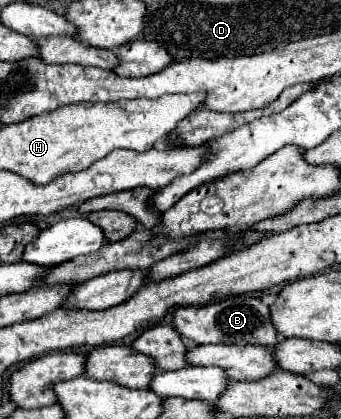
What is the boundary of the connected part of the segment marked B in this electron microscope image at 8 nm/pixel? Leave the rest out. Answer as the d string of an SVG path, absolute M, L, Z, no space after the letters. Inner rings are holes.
M229 296L207 306L183 306L175 310L177 332L193 344L277 344L277 330L269 316L269 306L253 296Z

